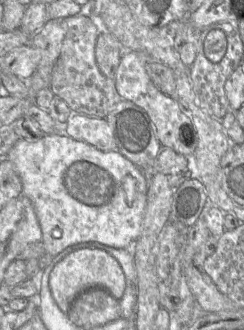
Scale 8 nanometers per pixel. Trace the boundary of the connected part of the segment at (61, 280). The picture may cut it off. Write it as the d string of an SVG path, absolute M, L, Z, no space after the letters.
M81 249L66 255L54 266L49 276L49 288L57 306L67 314L75 298L91 288L103 288L120 300L125 291L125 276L118 261L107 252Z

